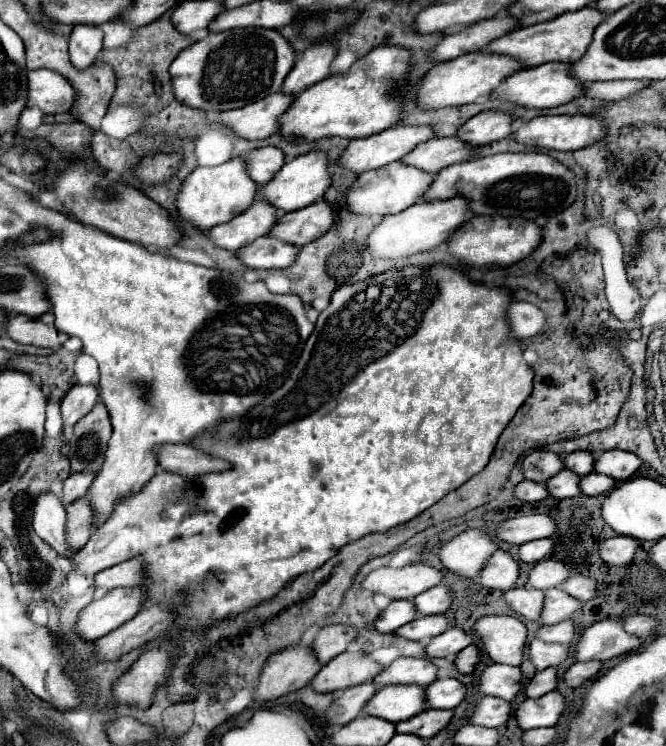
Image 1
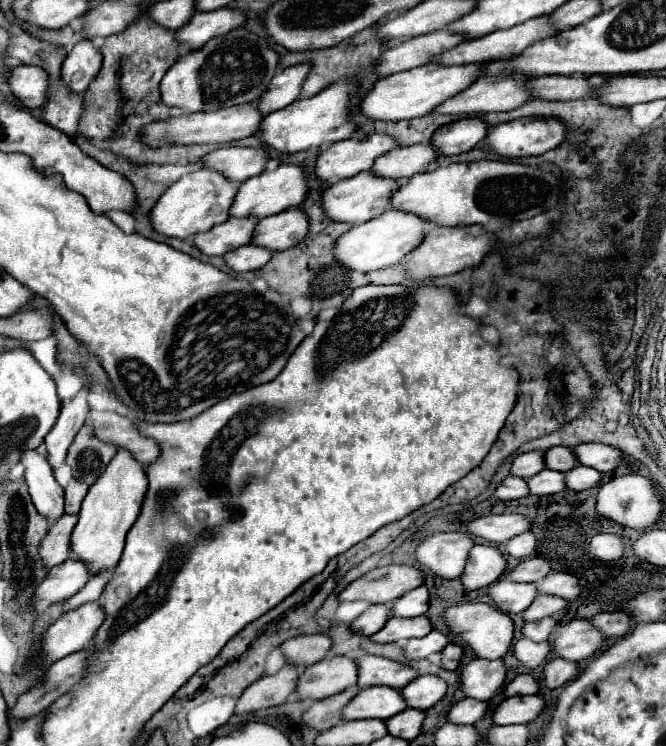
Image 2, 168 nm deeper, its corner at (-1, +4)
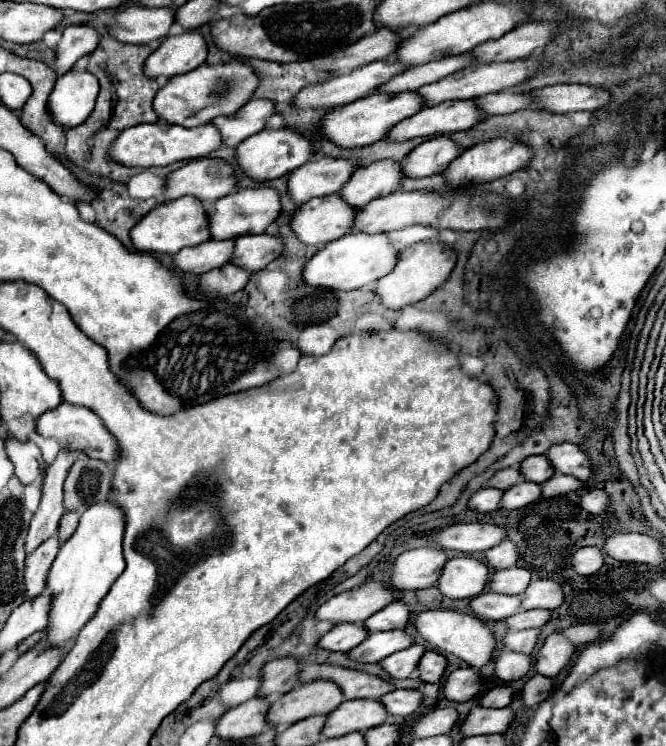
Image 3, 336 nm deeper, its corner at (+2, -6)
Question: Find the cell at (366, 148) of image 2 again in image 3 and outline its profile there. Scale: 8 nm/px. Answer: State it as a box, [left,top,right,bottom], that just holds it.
[288,155,358,205]

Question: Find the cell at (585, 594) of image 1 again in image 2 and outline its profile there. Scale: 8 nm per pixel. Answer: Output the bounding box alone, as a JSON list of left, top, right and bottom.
[537,571,579,601]

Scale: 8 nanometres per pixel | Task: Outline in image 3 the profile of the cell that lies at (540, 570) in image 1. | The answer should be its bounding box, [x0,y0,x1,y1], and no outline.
[490,567,530,595]

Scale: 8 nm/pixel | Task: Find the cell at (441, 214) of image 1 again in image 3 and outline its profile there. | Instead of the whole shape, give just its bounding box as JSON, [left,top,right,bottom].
[304,231,398,291]

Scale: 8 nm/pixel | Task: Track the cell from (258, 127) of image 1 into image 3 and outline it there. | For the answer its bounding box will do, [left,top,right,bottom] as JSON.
[110,121,224,167]

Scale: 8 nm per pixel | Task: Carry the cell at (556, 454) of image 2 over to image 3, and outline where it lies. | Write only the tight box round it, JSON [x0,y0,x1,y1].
[520,455,554,483]

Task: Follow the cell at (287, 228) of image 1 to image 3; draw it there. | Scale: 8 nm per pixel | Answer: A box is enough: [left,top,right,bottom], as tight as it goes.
[232,235,284,271]

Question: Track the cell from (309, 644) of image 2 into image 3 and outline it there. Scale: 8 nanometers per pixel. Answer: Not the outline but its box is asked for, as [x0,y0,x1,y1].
[258,657,300,697]

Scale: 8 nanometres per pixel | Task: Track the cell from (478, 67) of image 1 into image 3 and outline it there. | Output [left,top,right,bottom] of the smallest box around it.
[322,91,424,149]

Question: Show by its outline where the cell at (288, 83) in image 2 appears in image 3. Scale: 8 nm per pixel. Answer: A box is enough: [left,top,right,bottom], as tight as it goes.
[212,99,276,147]

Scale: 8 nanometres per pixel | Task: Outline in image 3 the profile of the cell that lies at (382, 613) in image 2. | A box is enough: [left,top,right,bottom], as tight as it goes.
[318,623,368,653]

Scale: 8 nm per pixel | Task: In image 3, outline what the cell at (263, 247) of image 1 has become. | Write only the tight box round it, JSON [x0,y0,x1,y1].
[200,263,250,297]

